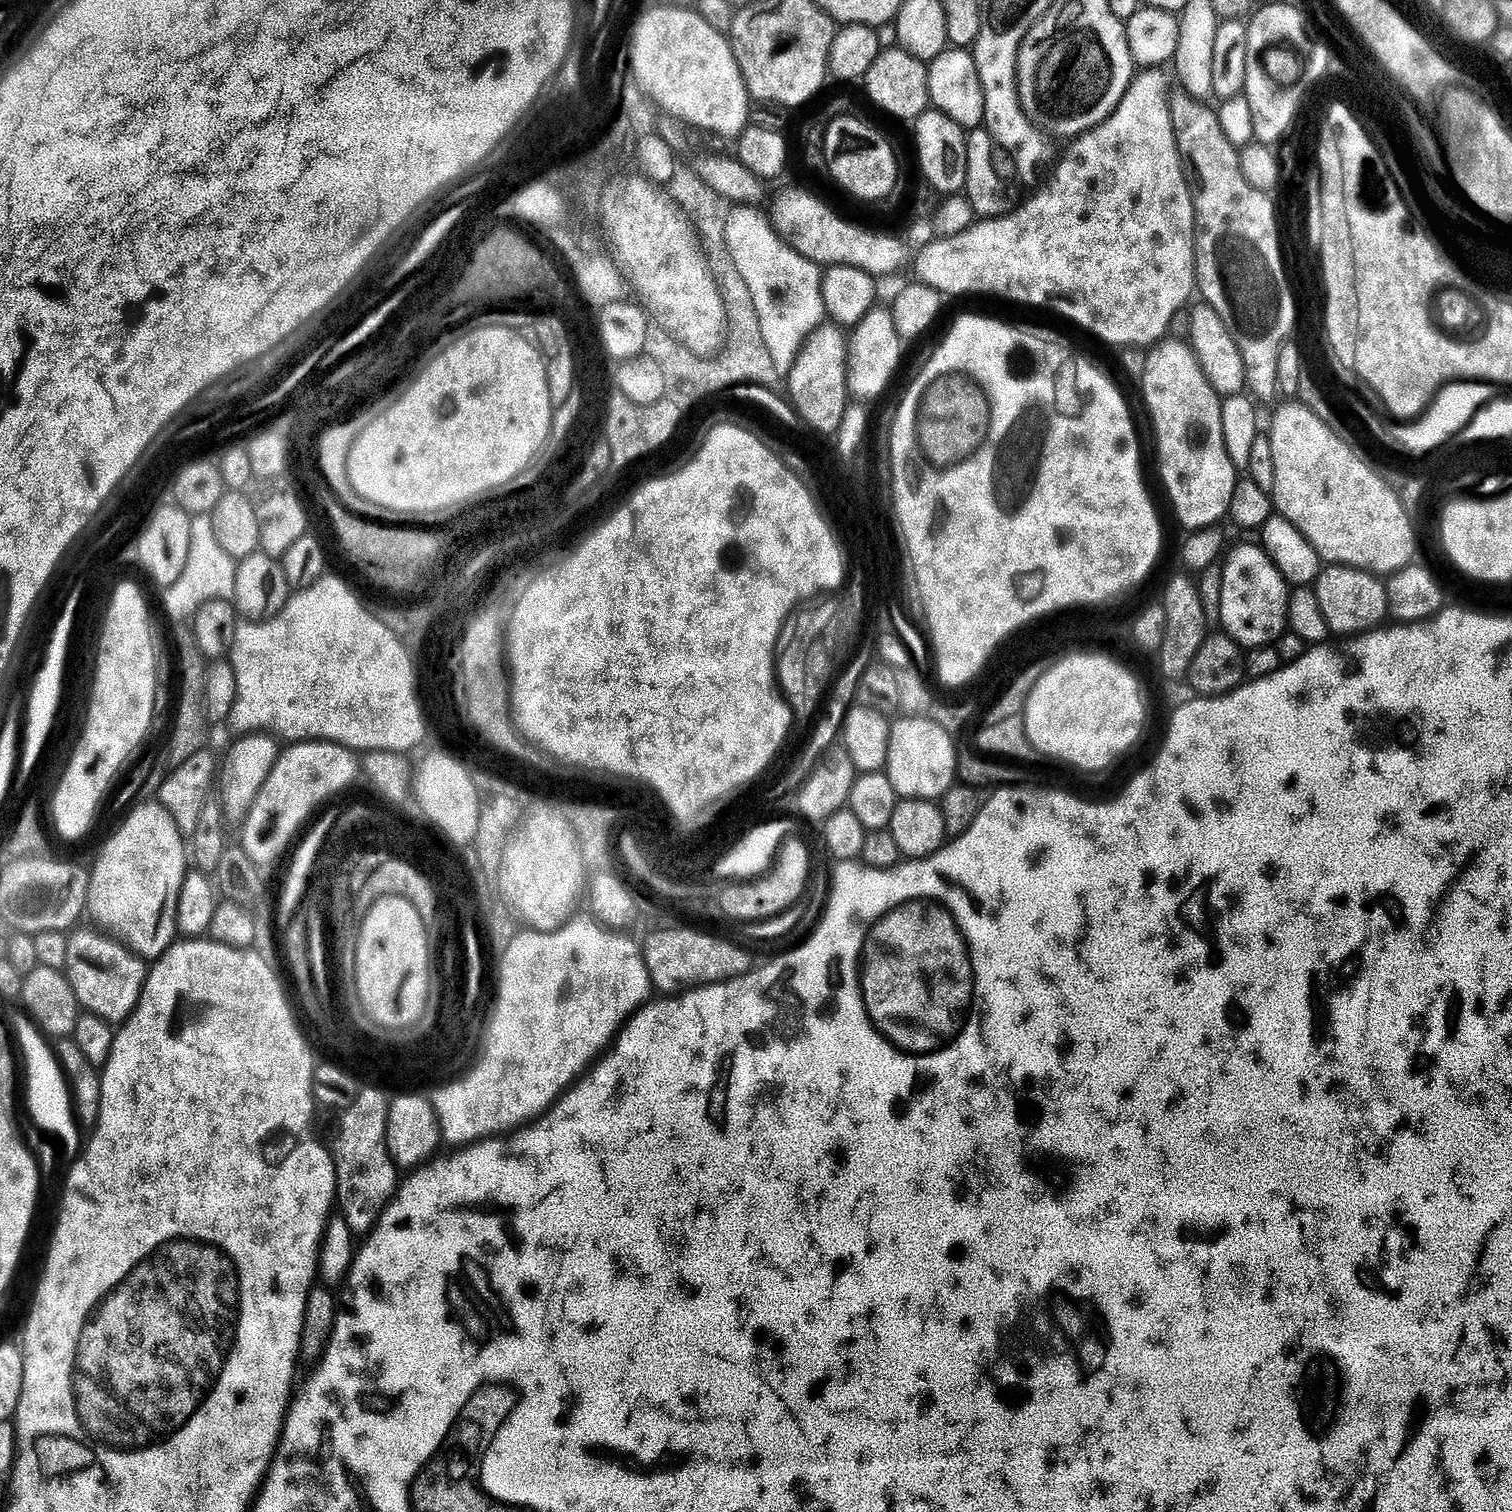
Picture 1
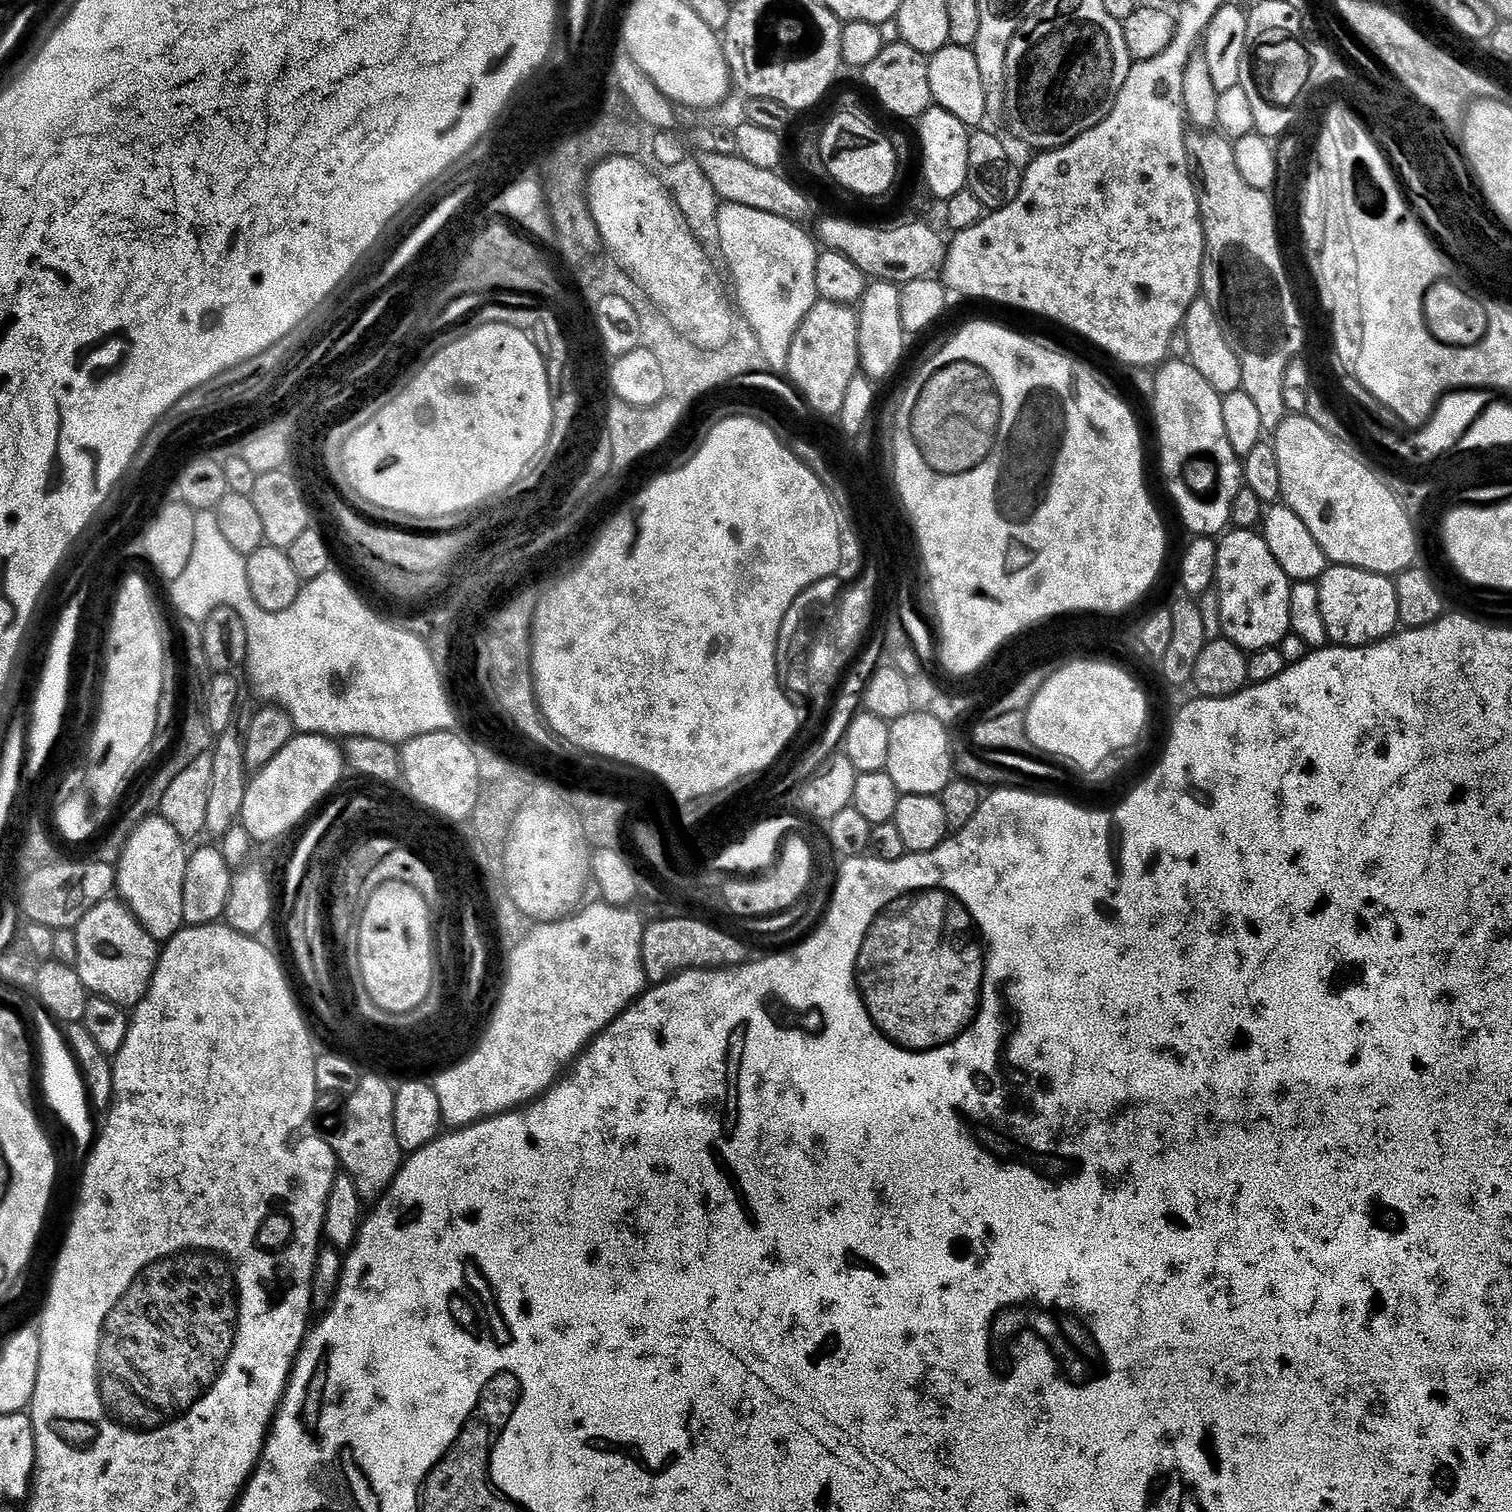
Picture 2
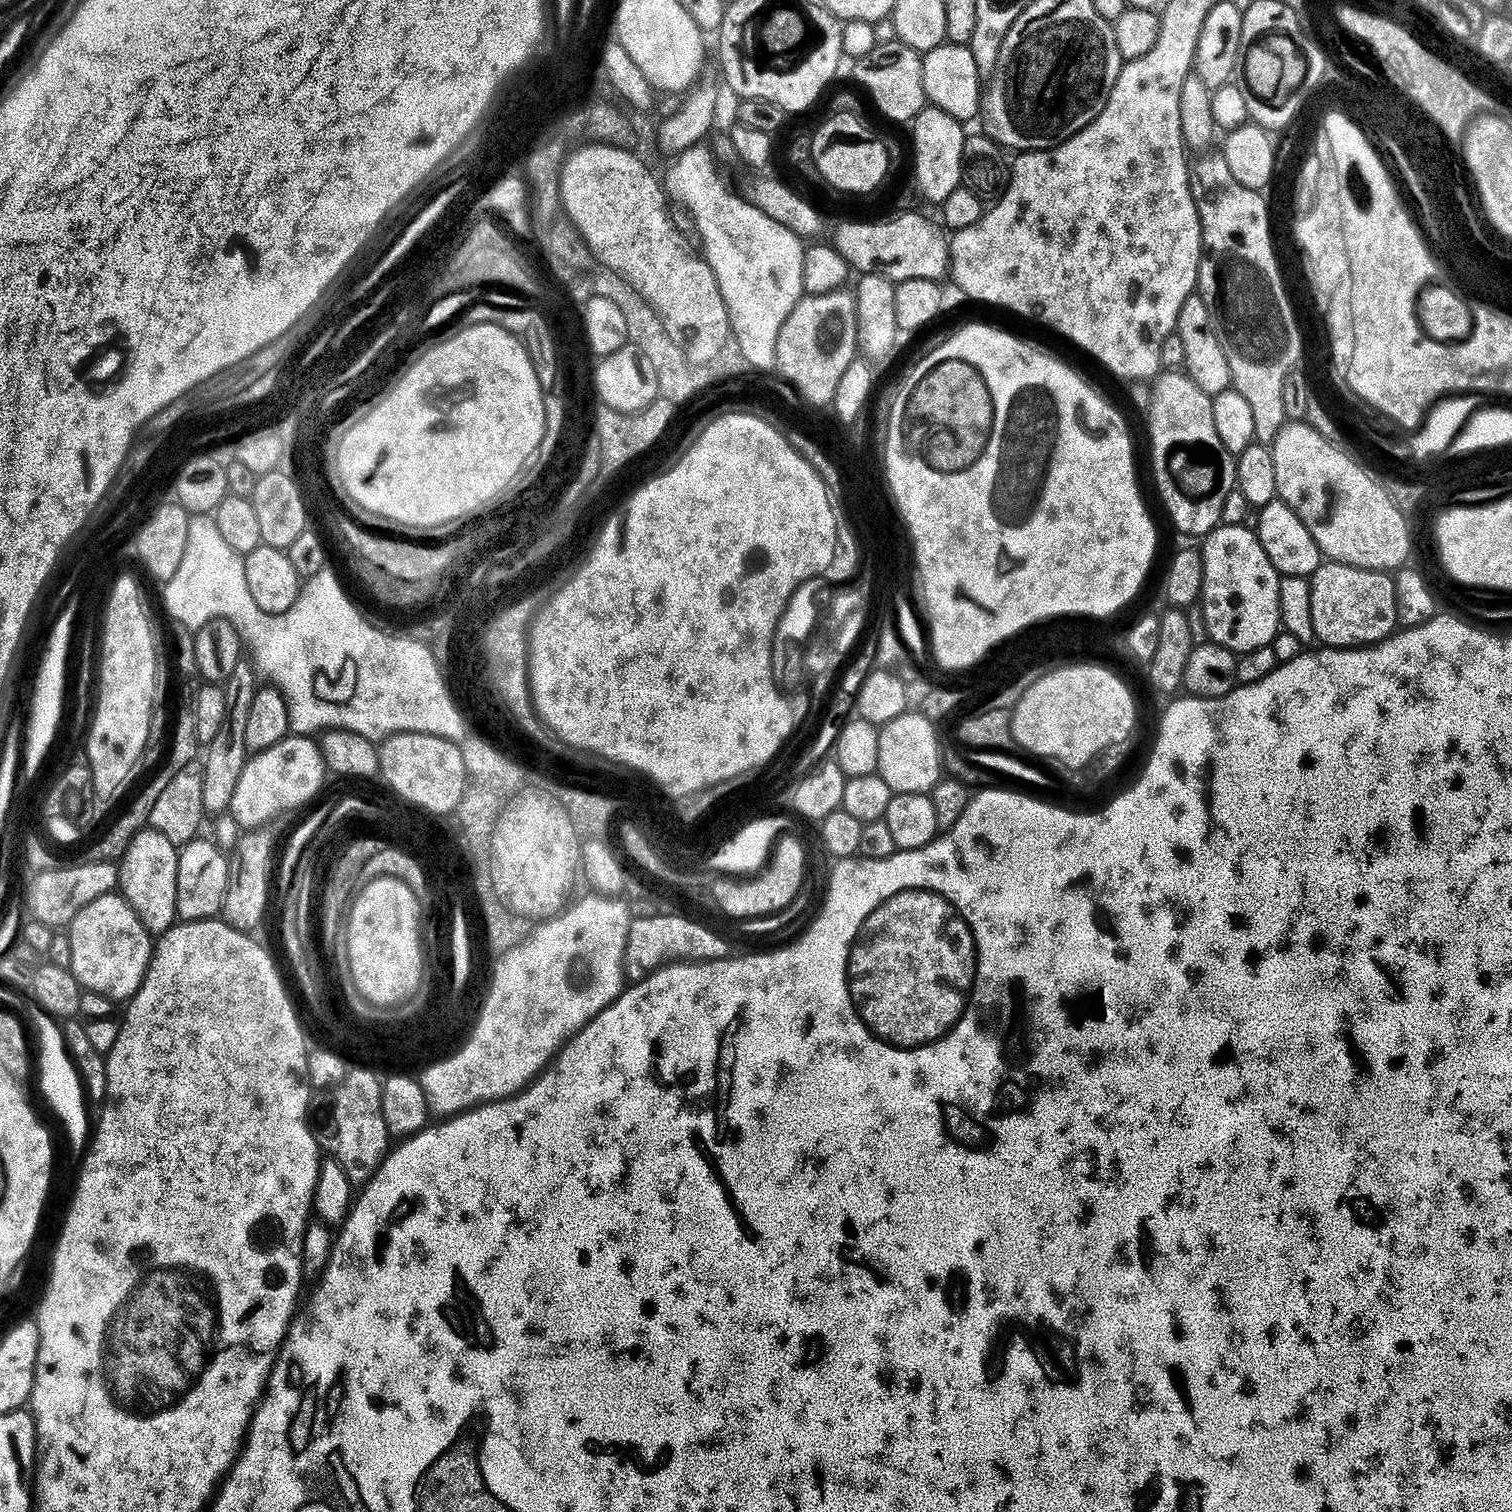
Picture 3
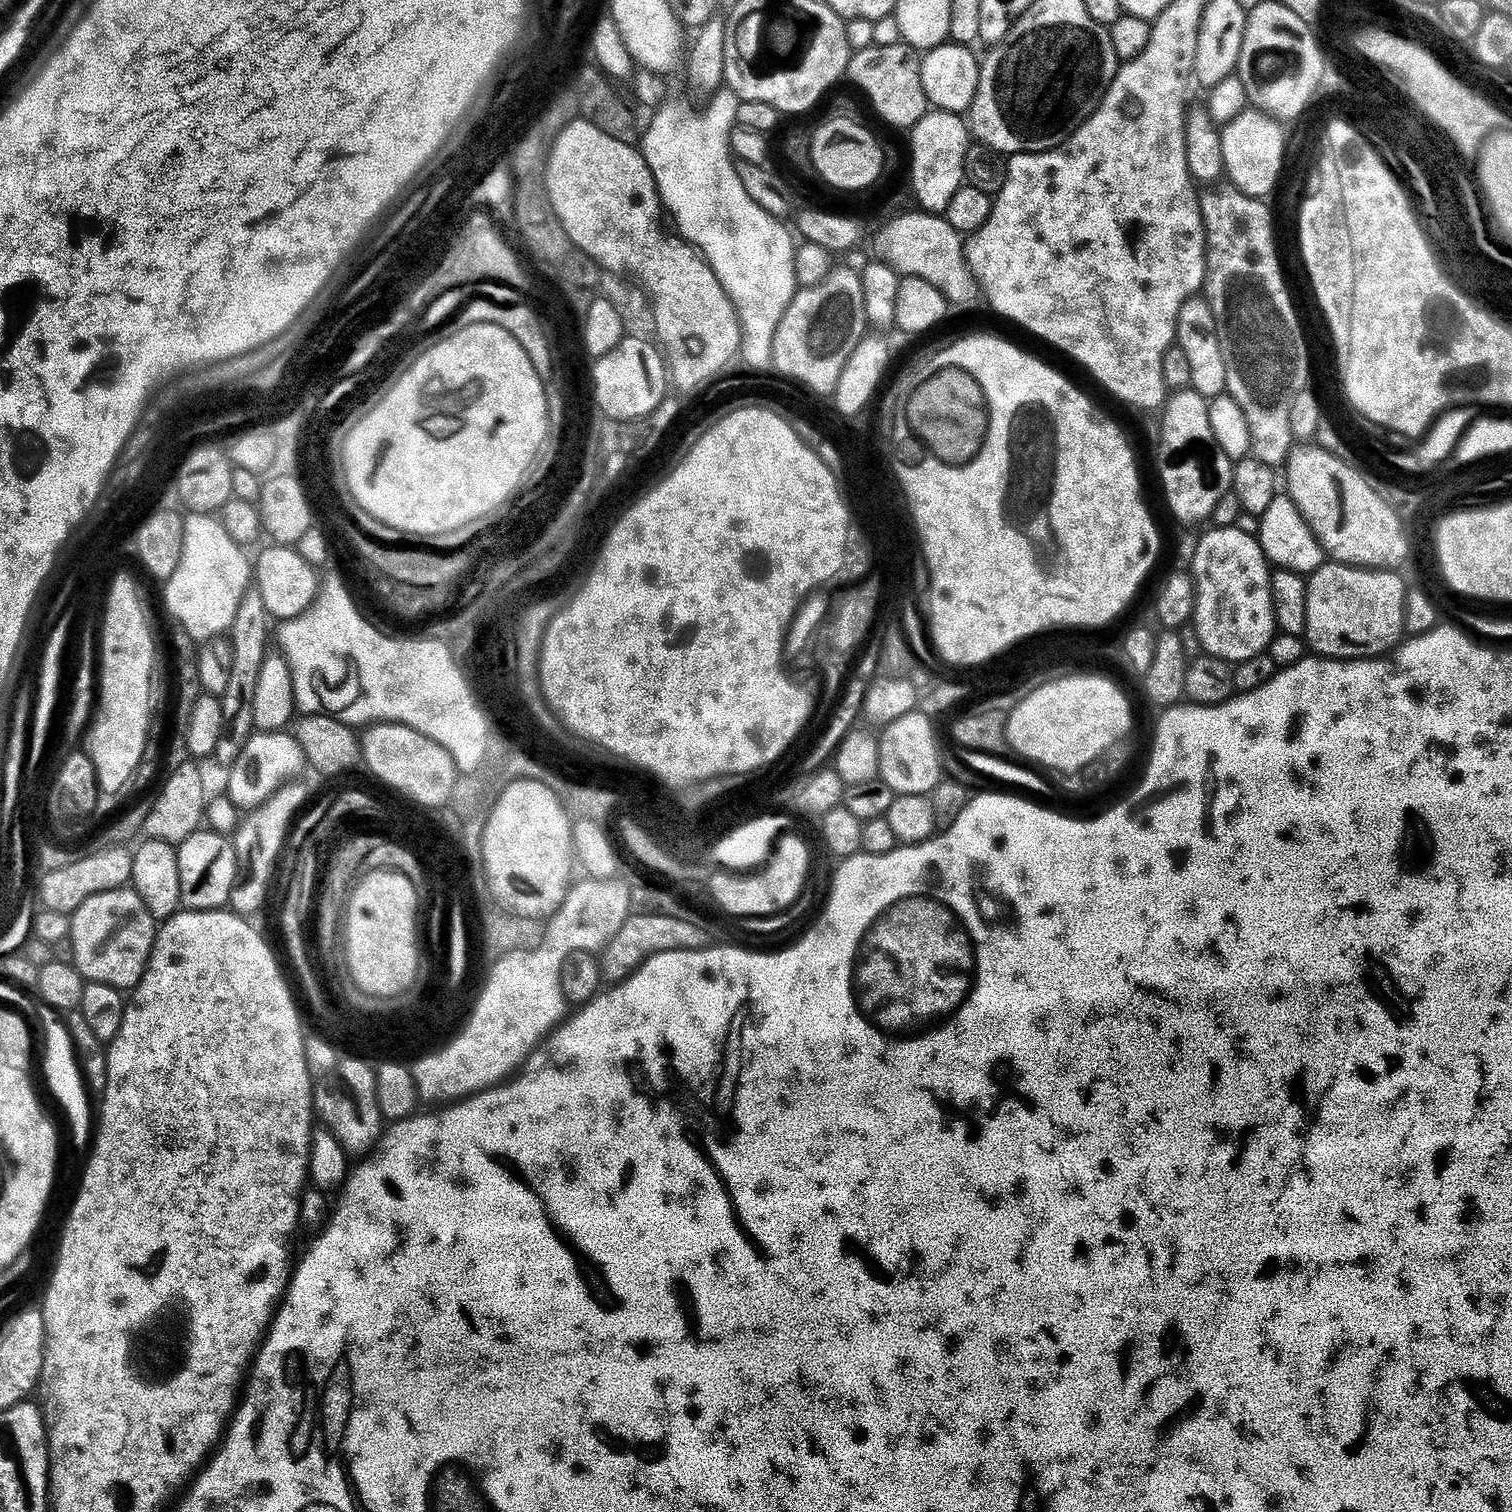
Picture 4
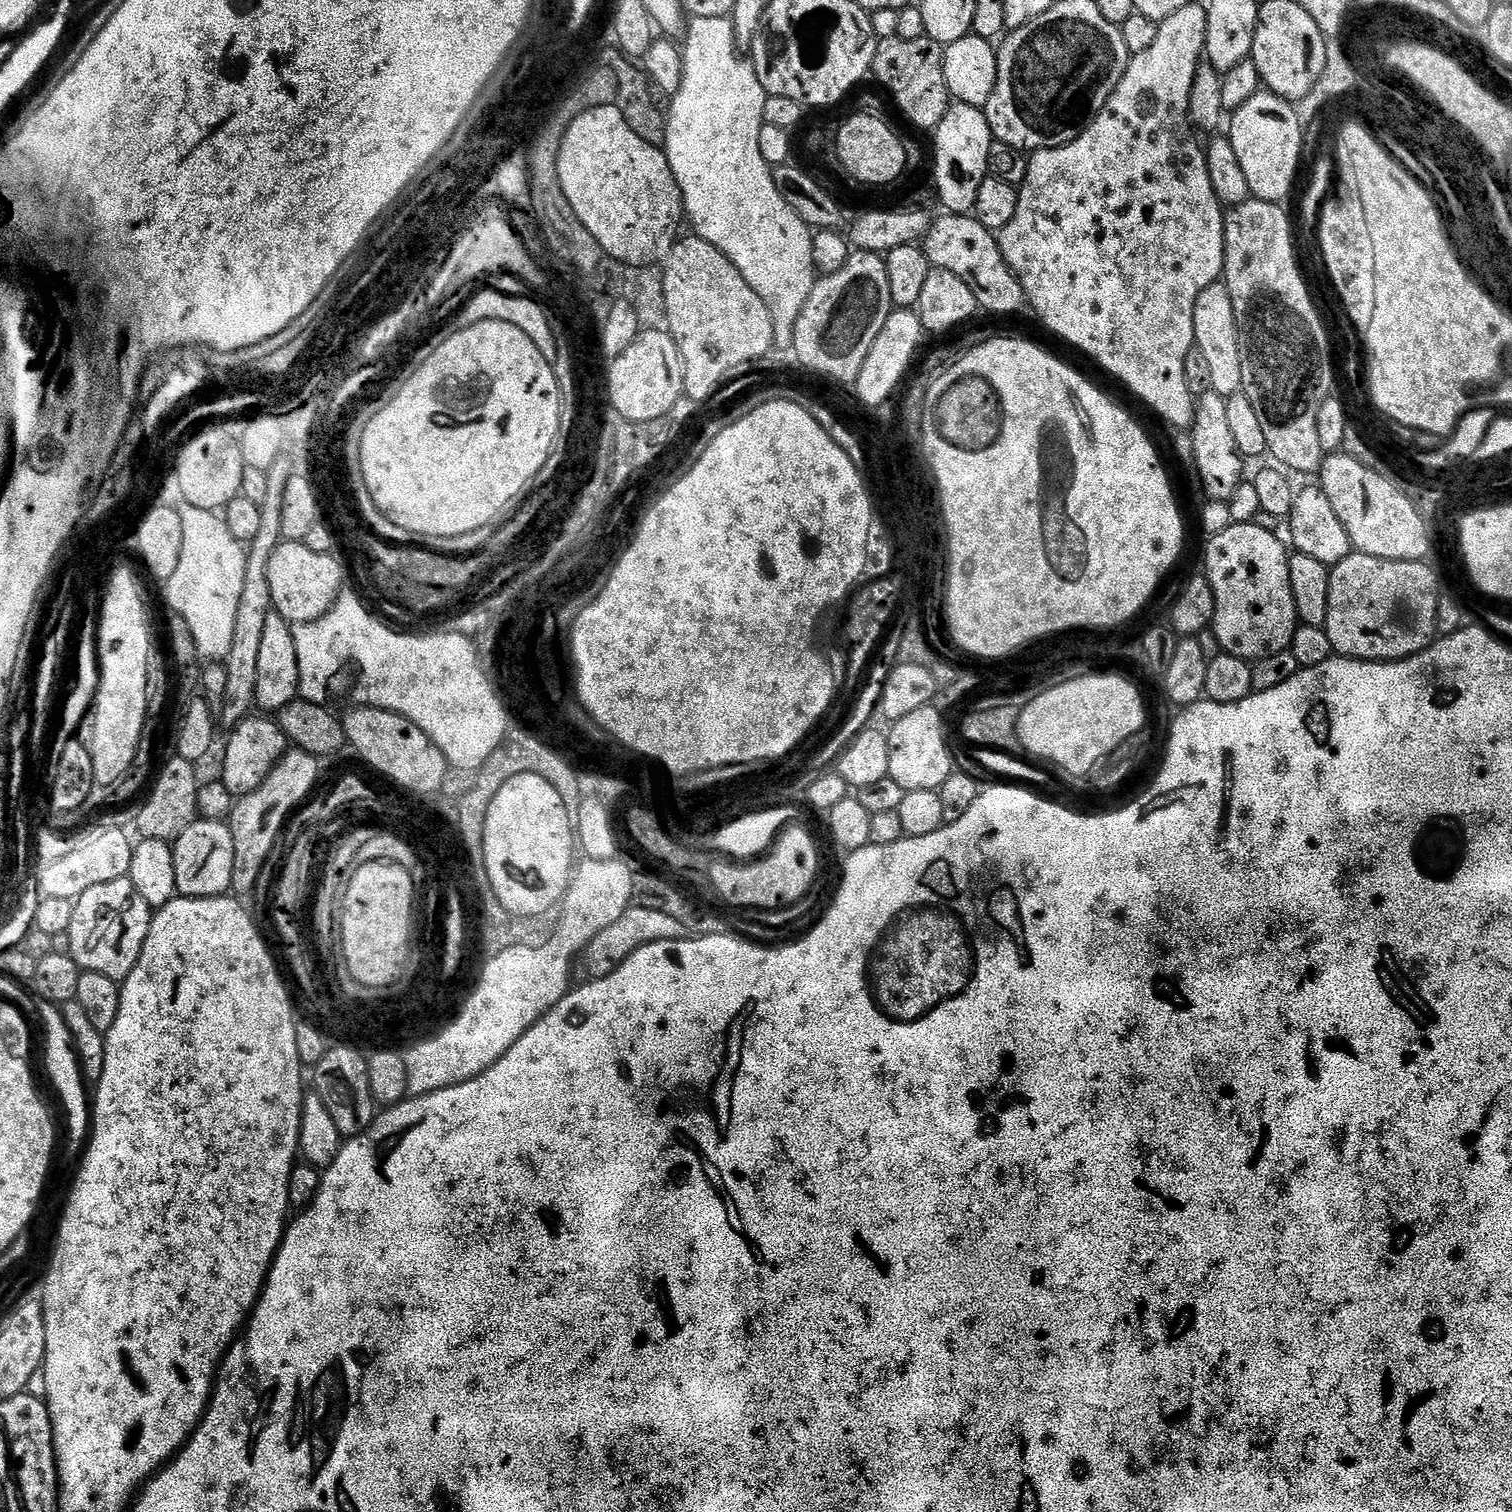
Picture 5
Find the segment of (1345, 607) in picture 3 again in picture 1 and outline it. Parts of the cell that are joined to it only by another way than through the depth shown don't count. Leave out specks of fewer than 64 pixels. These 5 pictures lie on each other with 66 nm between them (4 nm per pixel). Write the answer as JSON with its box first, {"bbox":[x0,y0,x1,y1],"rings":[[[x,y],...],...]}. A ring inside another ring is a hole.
{"bbox":[1314,565,1389,638],"rings":[[[1327,565],[1321,569],[1314,585],[1314,591],[1323,618],[1325,618],[1325,624],[1333,635],[1344,636],[1340,638],[1367,633],[1379,627],[1381,625],[1379,623],[1383,618],[1389,615],[1386,584],[1377,575],[1365,572],[1365,570],[1358,570],[1344,565]]]}

